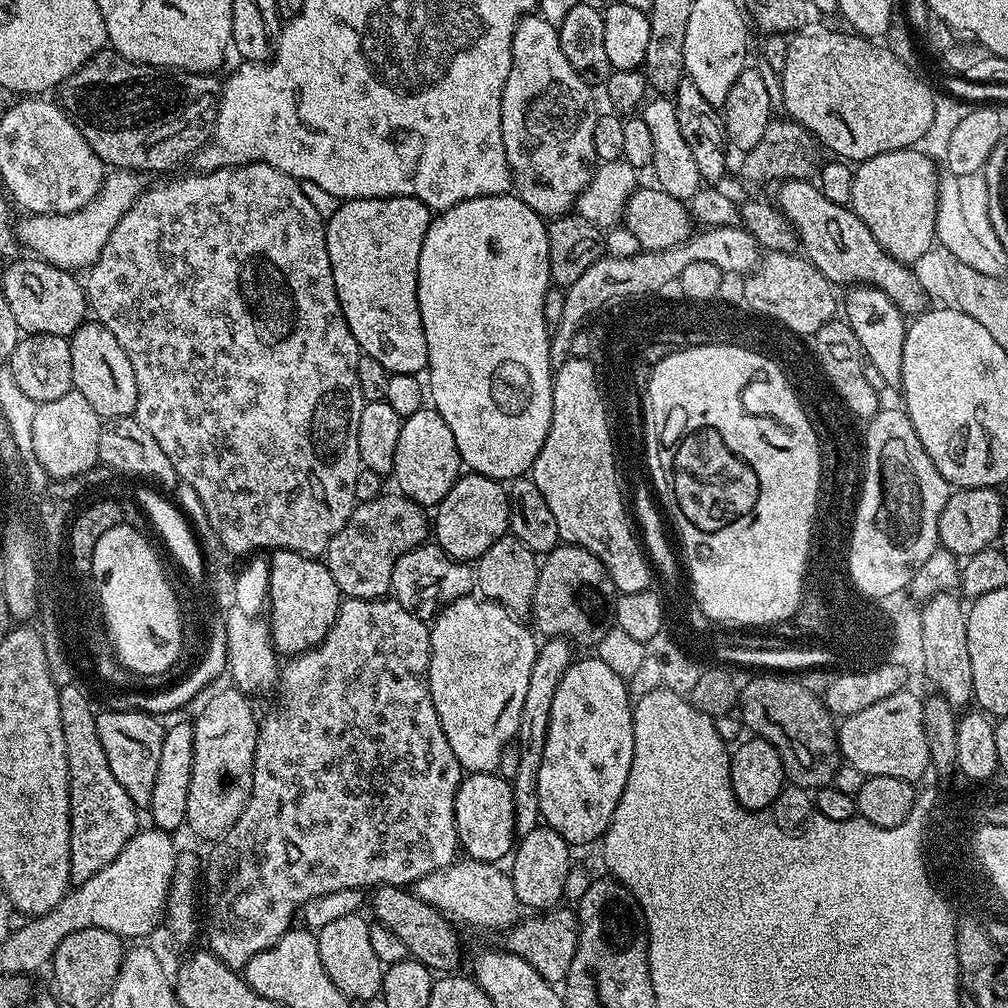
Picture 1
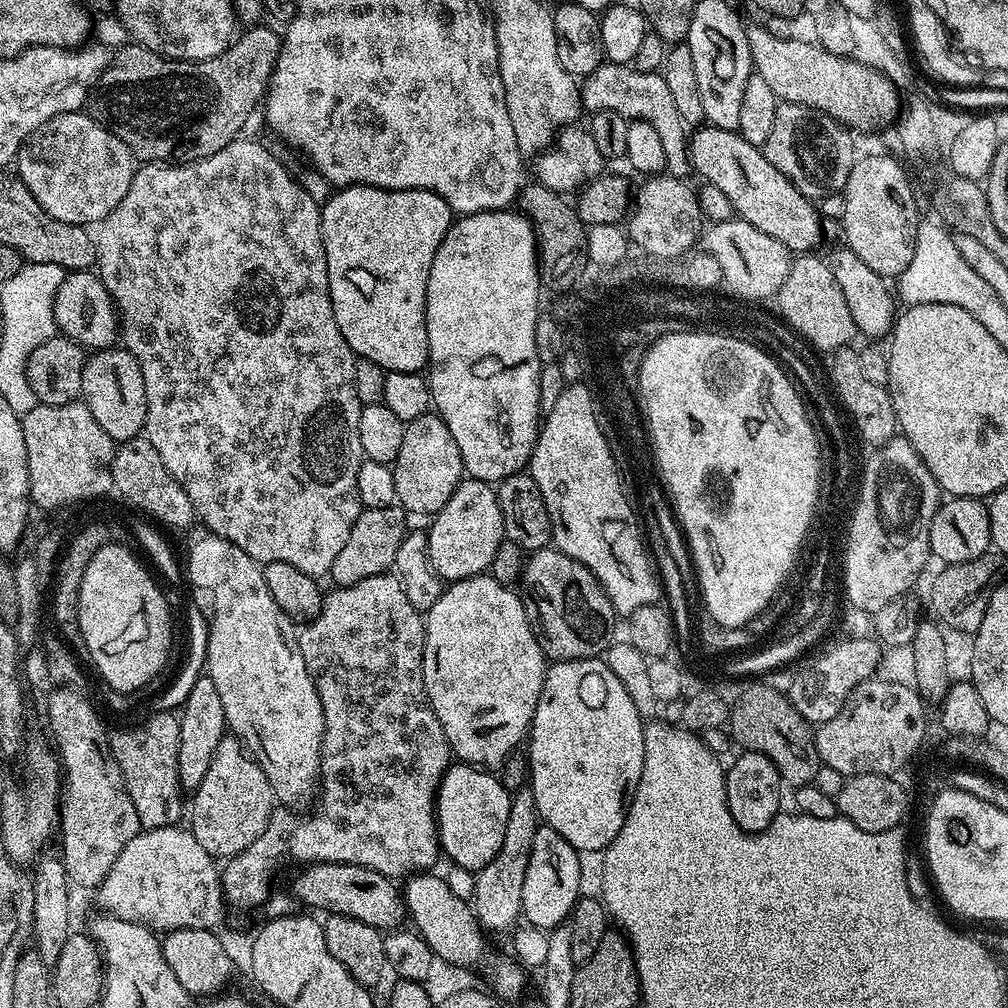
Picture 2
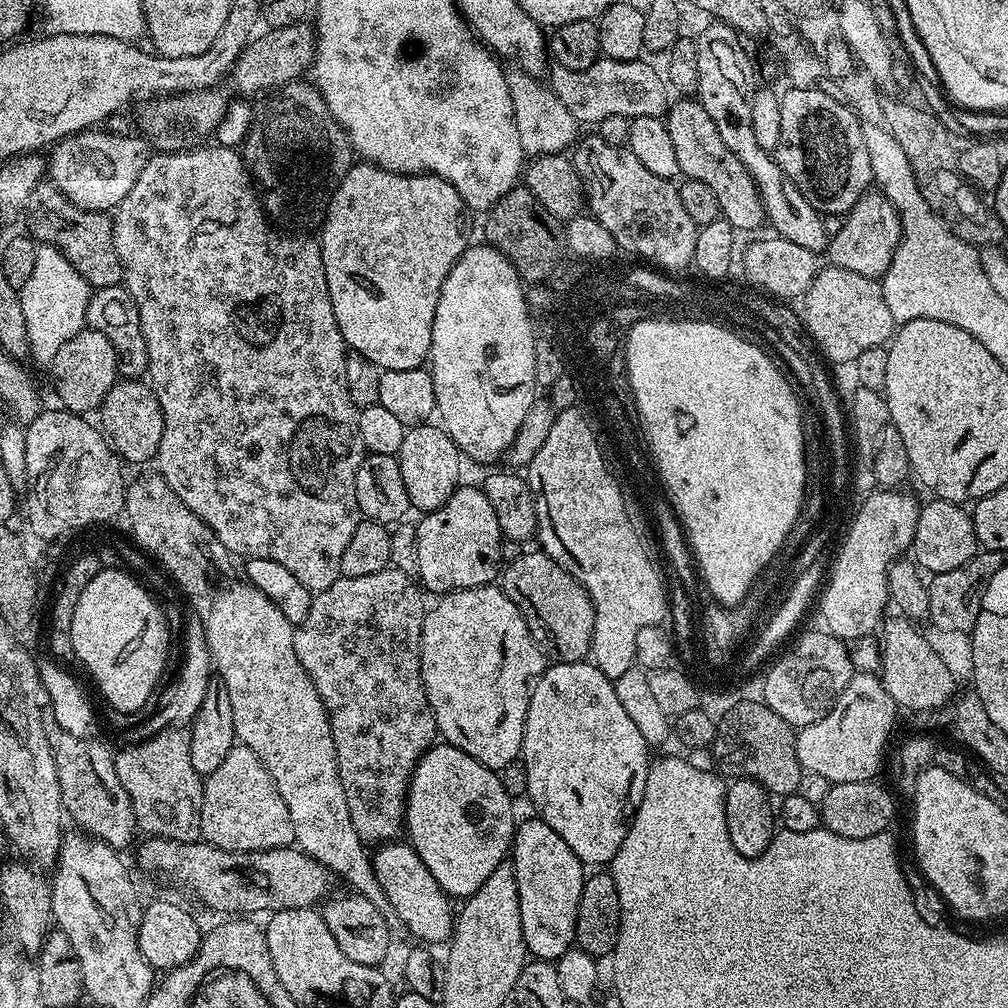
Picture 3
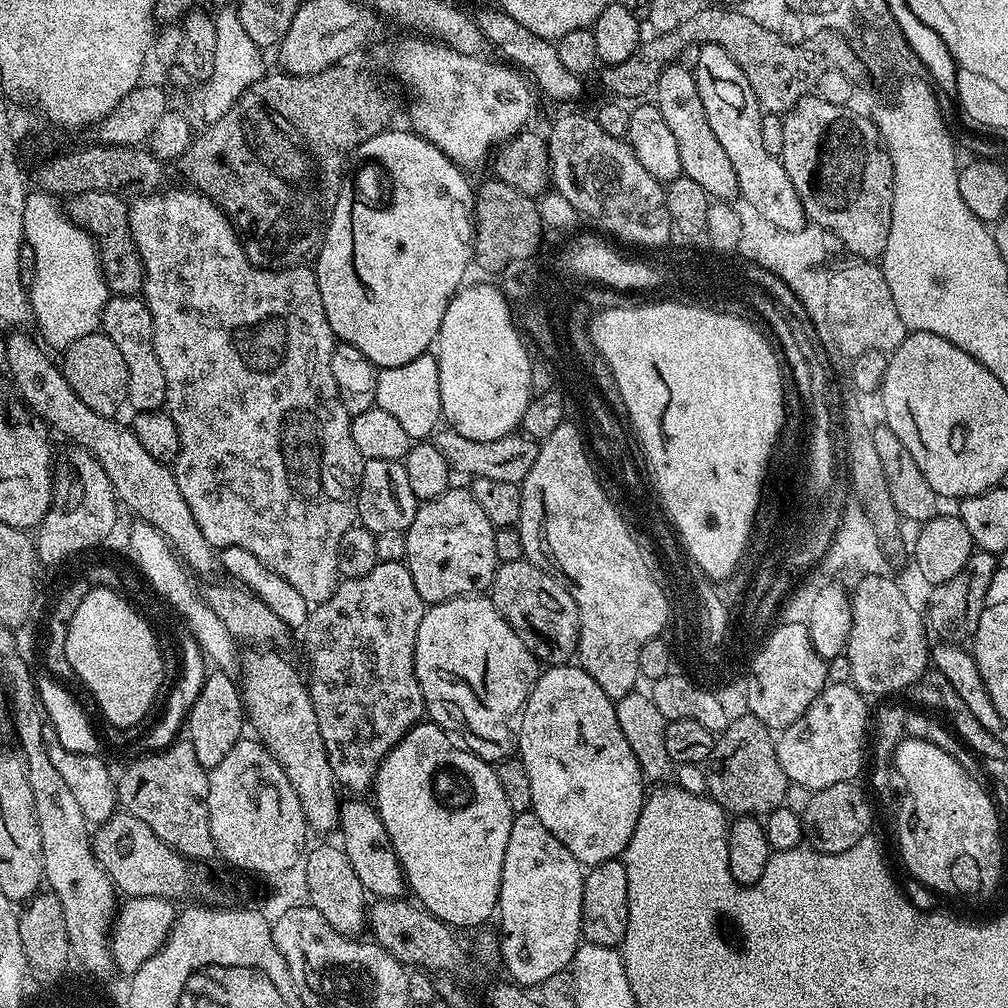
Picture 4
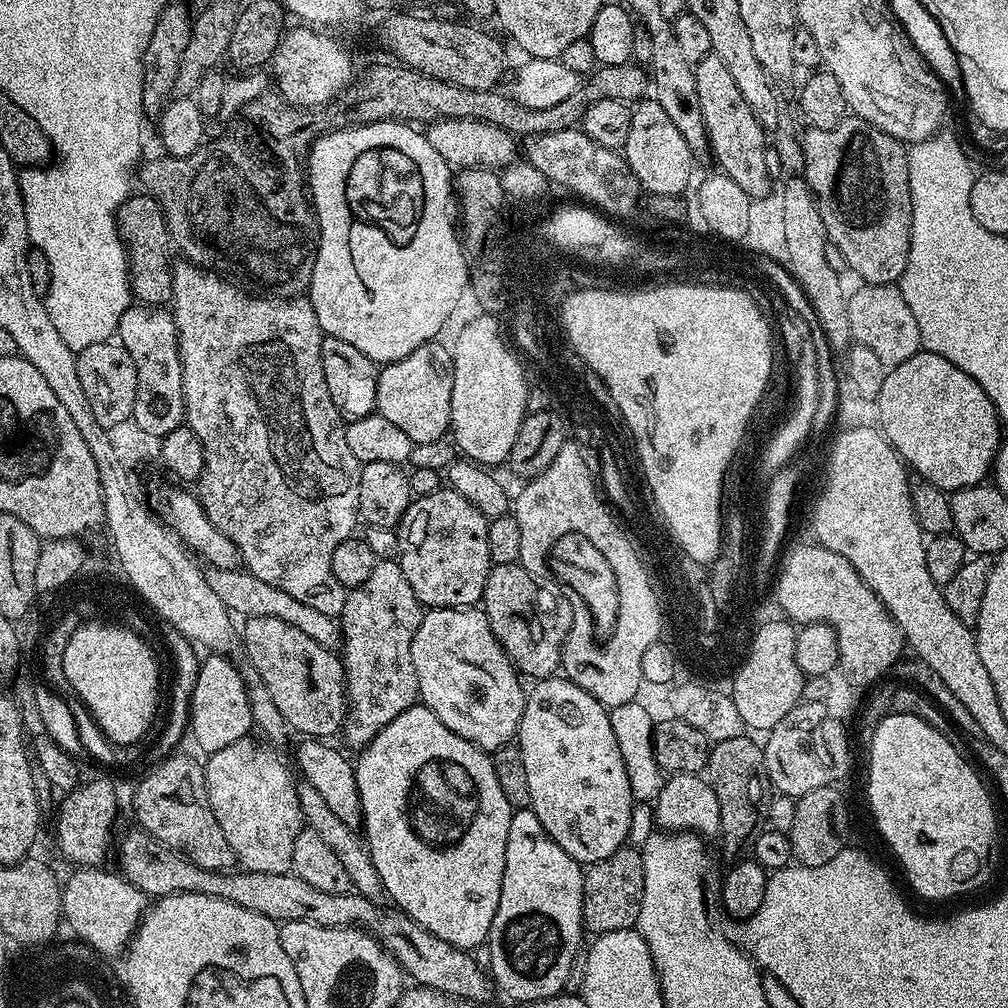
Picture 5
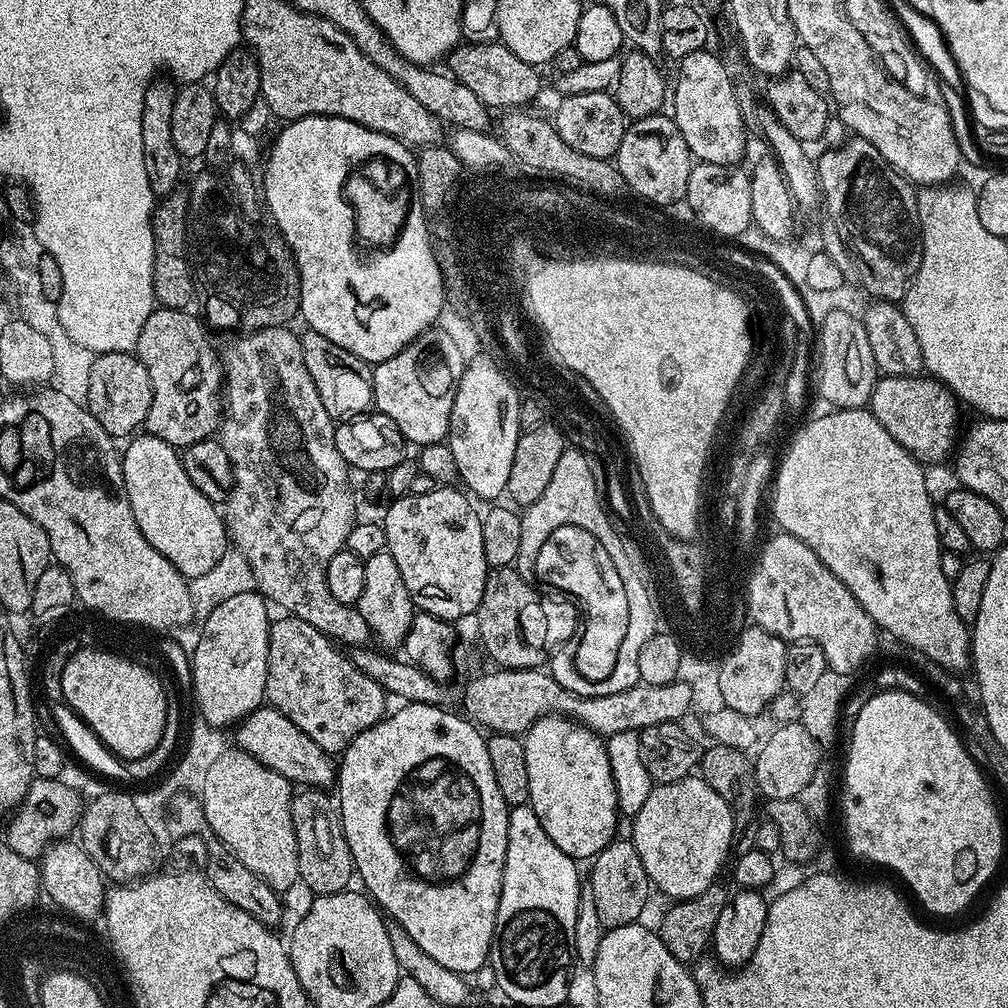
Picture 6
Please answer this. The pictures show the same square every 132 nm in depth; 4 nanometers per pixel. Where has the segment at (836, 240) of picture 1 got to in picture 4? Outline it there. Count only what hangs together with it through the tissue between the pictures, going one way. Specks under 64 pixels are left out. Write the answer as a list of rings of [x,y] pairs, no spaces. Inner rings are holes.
[[[679,62],[666,65],[656,82],[654,95],[657,110],[674,134],[678,145],[678,159],[686,170],[686,176],[698,182],[713,201],[735,201],[740,190],[738,178],[734,174],[734,166],[730,166],[730,158],[726,158],[726,150],[722,150],[714,130],[710,130],[710,122],[706,122],[702,98],[698,98],[698,86],[693,69],[685,68]]]

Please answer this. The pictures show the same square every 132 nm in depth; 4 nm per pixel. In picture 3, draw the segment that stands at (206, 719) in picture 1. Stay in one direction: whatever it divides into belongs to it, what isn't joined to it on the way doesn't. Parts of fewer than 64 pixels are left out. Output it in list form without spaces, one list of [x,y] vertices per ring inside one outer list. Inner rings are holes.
[[[237,743],[218,765],[218,770],[203,777],[203,781],[200,835],[207,843],[231,852],[287,848],[293,843],[290,810],[286,810],[286,802],[282,802],[274,778],[270,778],[254,750]]]

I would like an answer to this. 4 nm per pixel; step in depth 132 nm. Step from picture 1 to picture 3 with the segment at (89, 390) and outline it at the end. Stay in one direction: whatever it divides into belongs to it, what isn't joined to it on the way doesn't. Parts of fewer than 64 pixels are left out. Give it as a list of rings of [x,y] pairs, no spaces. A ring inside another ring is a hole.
[[[117,379],[110,394],[106,394],[106,398],[100,404],[99,416],[99,423],[121,461],[128,463],[129,460],[132,464],[144,464],[147,460],[148,463],[155,461],[156,451],[162,442],[164,423],[156,393],[143,379]]]

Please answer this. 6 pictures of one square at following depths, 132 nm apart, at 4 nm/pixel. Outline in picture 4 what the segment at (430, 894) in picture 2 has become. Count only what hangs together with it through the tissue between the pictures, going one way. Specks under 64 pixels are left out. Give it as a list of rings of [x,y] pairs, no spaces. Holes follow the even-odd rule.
[[[364,798],[348,799],[340,805],[338,837],[340,836],[339,843],[344,849],[346,858],[350,858],[350,866],[354,866],[354,874],[358,874],[358,882],[362,882],[369,897],[381,900],[403,897],[406,892],[404,871],[398,862],[398,854],[394,854],[394,846],[390,842],[390,834],[386,834],[382,818],[375,807],[369,801],[367,804]]]

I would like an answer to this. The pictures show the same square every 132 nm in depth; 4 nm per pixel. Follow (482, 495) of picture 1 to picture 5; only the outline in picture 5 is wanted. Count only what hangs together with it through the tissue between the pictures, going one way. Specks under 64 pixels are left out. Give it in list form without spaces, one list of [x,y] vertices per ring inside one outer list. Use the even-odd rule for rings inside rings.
[[[447,486],[411,501],[398,525],[398,563],[421,605],[466,608],[483,601],[488,570],[493,565],[490,550],[486,550],[488,521],[489,517]]]

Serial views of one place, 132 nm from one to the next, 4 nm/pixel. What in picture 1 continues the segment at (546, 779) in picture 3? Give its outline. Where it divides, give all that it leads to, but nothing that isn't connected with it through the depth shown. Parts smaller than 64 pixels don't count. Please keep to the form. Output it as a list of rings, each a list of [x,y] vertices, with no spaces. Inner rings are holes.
[[[599,658],[592,660],[577,659],[562,674],[558,682],[558,690],[554,690],[554,706],[550,706],[550,722],[546,734],[546,750],[542,754],[542,766],[538,770],[538,802],[540,803],[540,815],[547,827],[553,828],[570,846],[599,841],[604,831],[610,826],[614,818],[614,810],[618,806],[618,798],[622,798],[622,790],[626,790],[626,778],[630,778],[630,762],[634,762],[634,722],[632,721],[632,710],[634,707],[633,697],[628,691],[625,677],[614,674],[606,662]]]

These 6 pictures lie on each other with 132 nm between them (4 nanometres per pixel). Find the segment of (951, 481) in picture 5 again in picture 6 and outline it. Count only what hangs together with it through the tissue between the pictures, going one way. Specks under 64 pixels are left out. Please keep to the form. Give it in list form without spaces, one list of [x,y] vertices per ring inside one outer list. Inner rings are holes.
[[[924,374],[881,375],[874,386],[870,401],[870,411],[874,418],[878,418],[886,431],[924,466],[936,464],[953,455],[958,444],[956,423],[960,420],[959,407],[961,405],[945,384]]]

